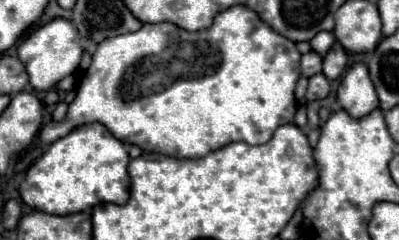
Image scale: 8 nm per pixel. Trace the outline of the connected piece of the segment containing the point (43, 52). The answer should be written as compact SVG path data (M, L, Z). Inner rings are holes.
M56 17L48 21L46 25L36 27L20 45L18 45L18 59L24 63L30 85L36 91L48 91L52 89L60 79L66 75L76 73L82 57L82 45L80 45L80 35L76 33L76 27L72 21Z

